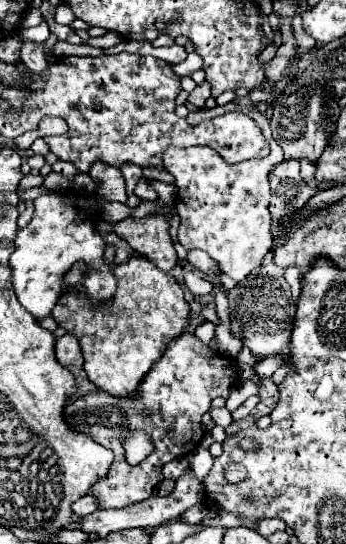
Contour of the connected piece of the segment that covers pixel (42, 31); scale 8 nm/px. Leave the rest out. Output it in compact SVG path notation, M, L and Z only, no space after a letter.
M44 20L39 26L31 28L23 28L20 31L22 40L33 41L36 43L44 42L50 34L49 25Z

